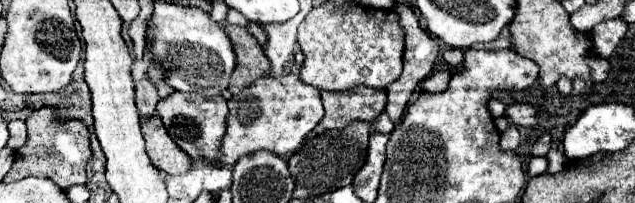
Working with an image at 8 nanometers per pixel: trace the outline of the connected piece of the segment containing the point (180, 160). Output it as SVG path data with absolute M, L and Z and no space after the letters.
M142 118L142 134L146 140L146 152L158 170L166 174L186 174L192 168L192 158L174 146L174 140L166 134L160 118Z

